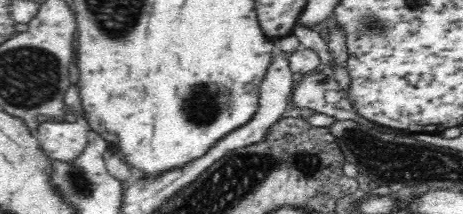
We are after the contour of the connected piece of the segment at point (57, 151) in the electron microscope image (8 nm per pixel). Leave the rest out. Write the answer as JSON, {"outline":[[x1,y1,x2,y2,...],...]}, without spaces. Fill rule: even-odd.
{"outline":[[41,119,36,138,52,160,72,164,84,152,90,129,86,120,72,123,63,119]]}

